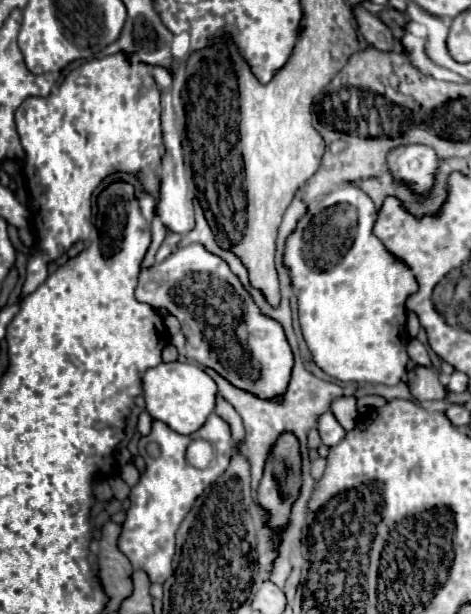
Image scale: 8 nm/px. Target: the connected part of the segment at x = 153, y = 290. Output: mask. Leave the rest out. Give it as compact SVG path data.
M203 244L179 248L161 264L141 270L135 296L139 302L147 302L155 308L167 308L175 318L179 318L185 334L195 330L199 366L213 368L233 386L247 390L261 400L273 400L287 392L293 352L283 326L259 310L251 294L231 272L229 264L211 254Z

